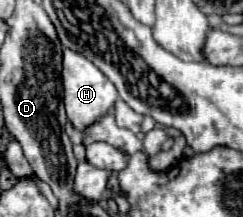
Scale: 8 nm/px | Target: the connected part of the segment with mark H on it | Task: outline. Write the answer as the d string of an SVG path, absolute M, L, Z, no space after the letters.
M64 49L64 69L62 69L62 83L64 83L64 105L68 121L78 129L84 131L88 125L96 123L104 113L108 113L114 107L114 101L118 97L116 87L106 79L106 75L90 63L84 55Z

